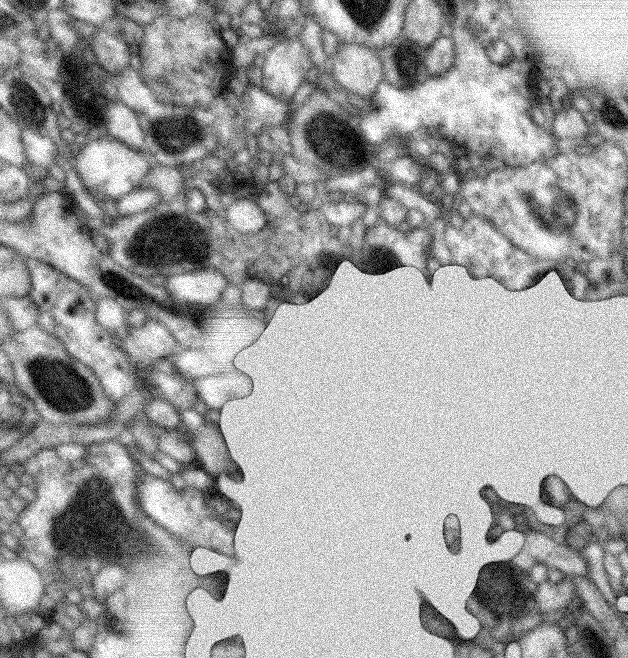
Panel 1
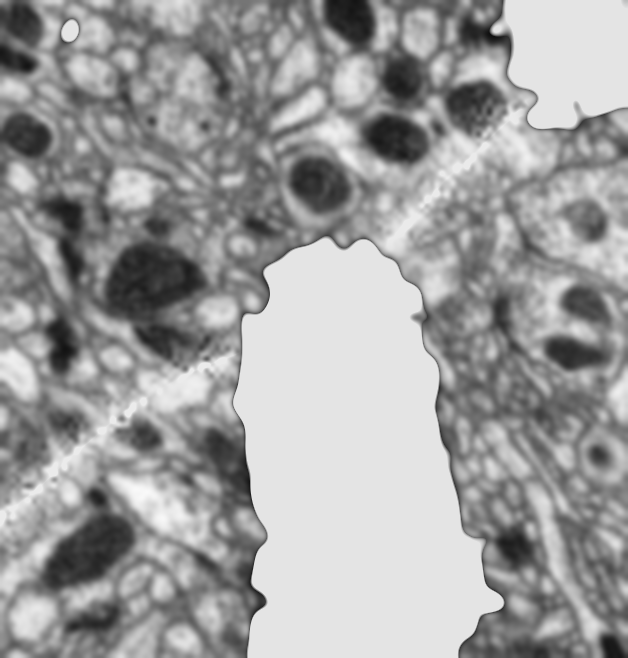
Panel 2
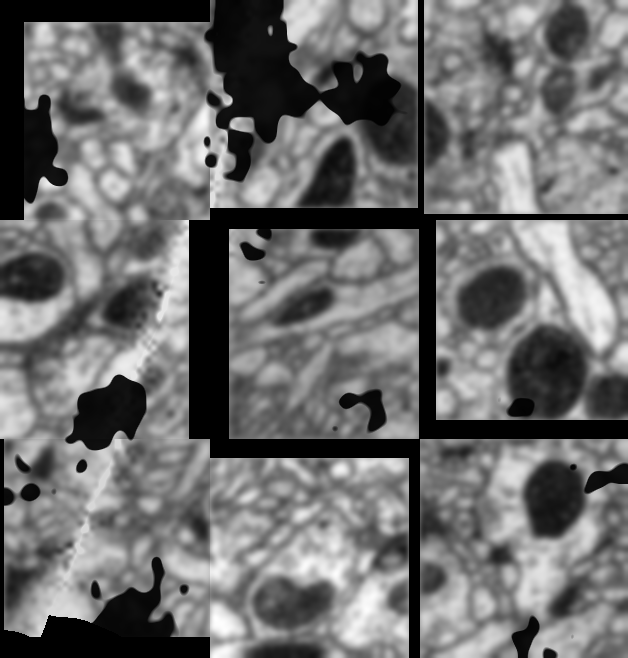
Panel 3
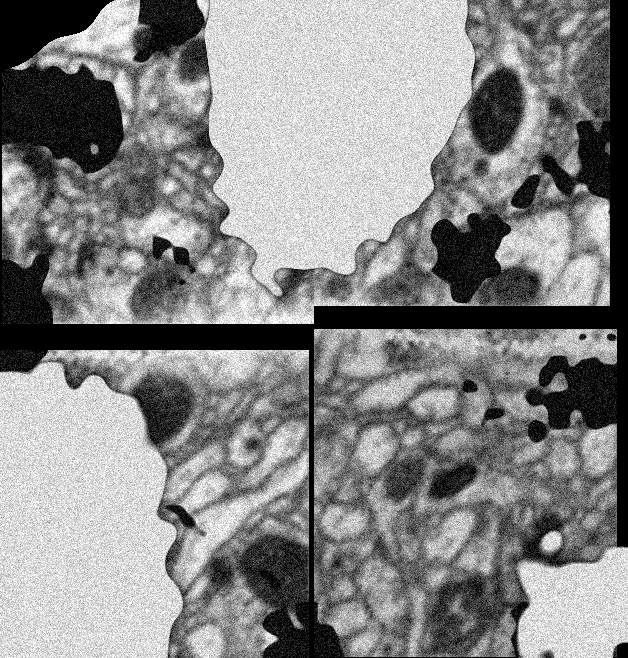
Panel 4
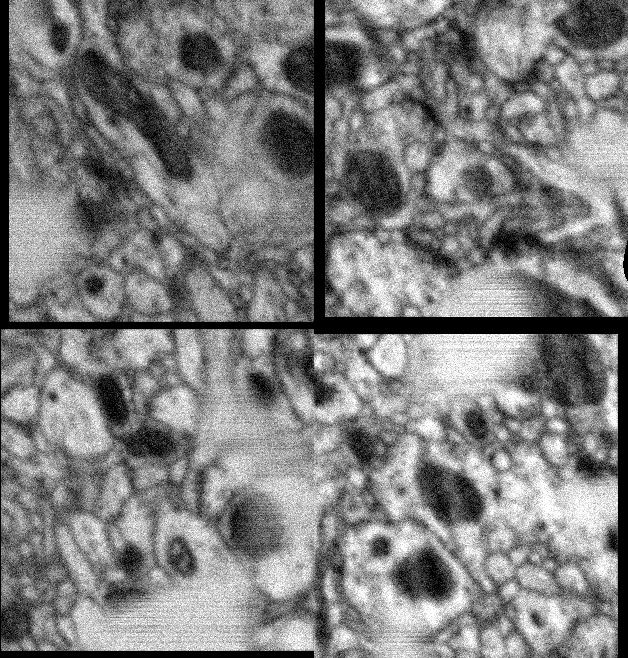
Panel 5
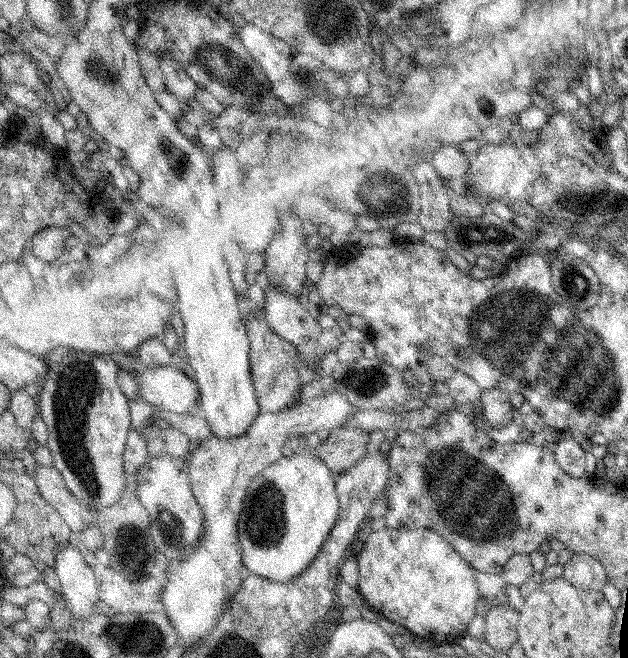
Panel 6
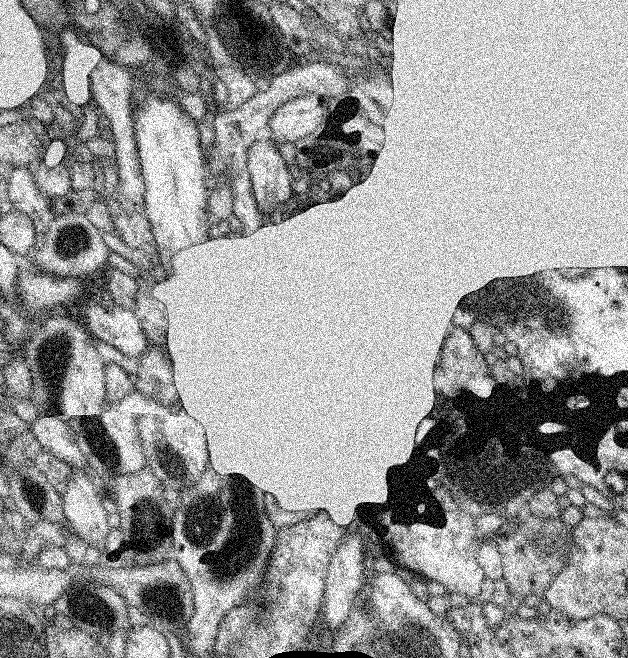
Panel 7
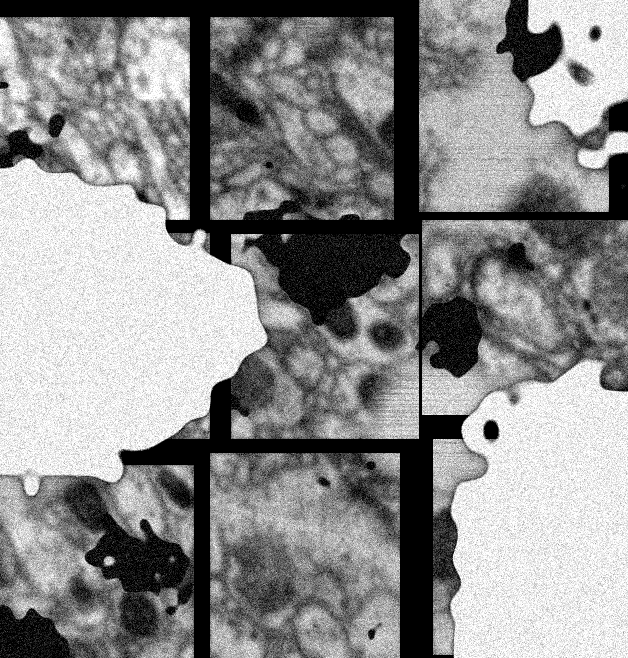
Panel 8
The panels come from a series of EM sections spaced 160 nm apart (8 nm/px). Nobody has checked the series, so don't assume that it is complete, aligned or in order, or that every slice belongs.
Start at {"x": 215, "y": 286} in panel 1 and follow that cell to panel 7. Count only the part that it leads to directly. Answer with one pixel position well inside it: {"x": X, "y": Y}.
{"x": 297, "y": 118}

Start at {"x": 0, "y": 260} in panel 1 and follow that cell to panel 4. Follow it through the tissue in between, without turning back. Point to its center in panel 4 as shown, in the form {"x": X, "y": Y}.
{"x": 343, "y": 619}

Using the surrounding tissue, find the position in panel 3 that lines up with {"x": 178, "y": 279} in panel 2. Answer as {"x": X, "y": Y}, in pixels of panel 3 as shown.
{"x": 401, "y": 175}

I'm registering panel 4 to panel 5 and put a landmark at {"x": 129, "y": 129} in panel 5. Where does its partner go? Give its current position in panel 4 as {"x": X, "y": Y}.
{"x": 189, "y": 570}

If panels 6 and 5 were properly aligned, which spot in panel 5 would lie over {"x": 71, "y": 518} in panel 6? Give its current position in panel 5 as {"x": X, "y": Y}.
{"x": 61, "y": 539}

